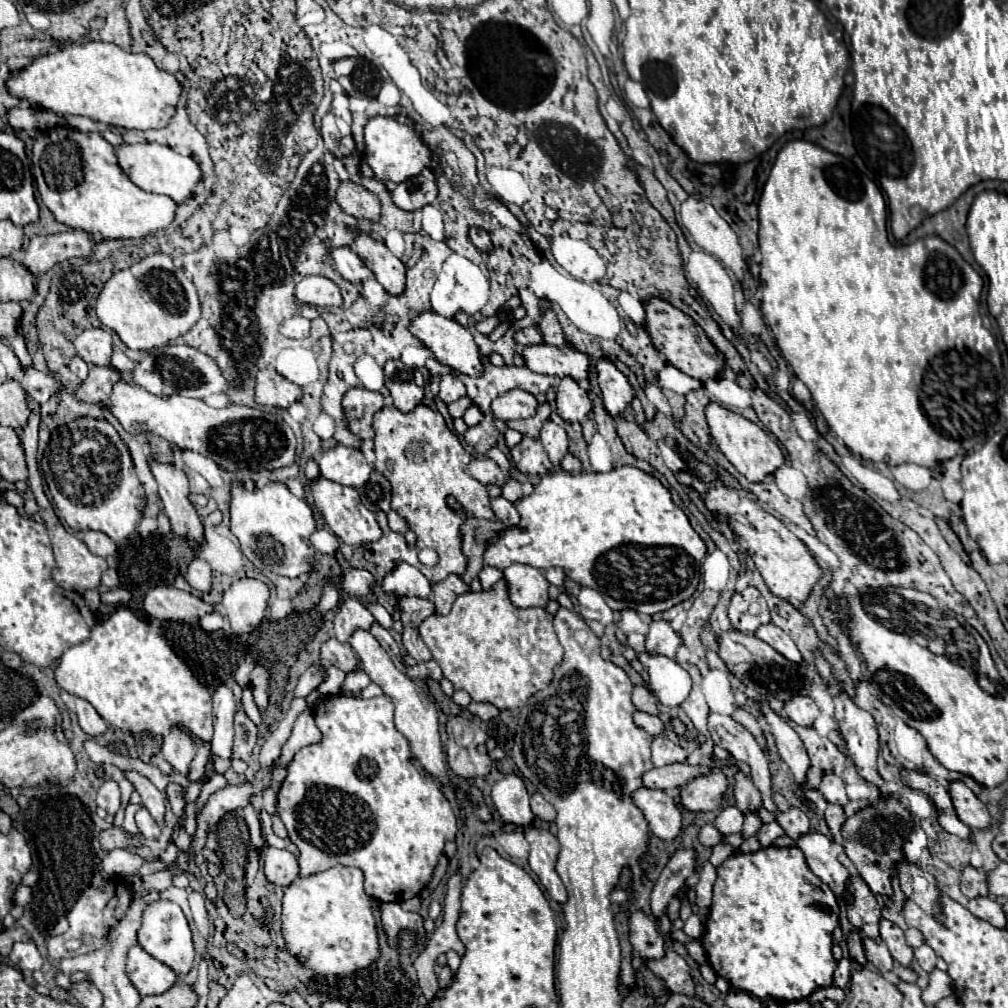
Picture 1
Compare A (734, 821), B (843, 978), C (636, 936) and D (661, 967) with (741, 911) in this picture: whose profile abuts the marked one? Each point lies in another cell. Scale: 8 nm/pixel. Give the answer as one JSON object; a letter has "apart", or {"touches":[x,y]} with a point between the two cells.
{"A":"apart","B":{"touches":[833,973]},"C":"apart","D":"apart"}

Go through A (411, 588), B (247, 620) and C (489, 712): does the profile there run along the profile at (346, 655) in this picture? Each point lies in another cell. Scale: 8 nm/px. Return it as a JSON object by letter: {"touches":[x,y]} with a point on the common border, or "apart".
{"A":"apart","B":"apart","C":"apart"}

